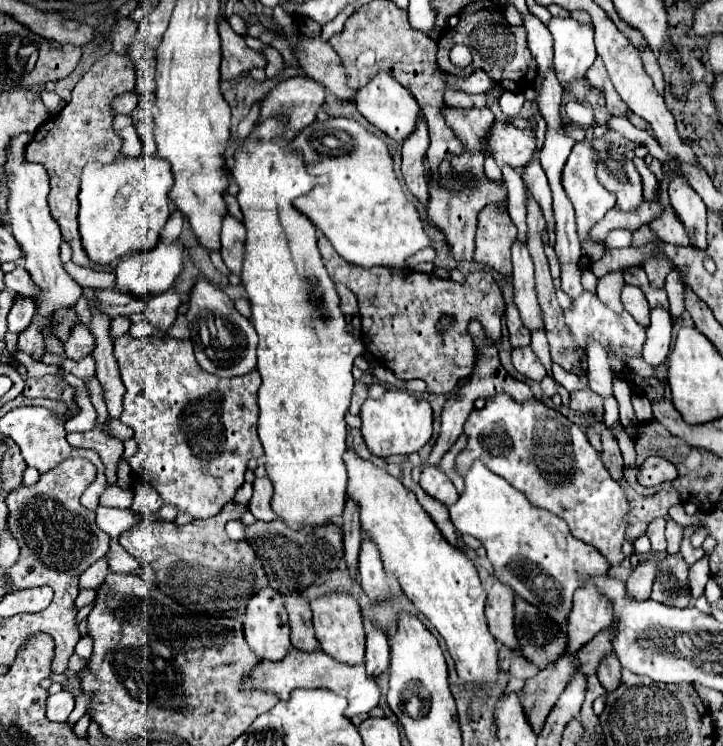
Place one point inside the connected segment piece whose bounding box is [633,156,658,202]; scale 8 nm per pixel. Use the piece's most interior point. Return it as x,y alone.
649,181

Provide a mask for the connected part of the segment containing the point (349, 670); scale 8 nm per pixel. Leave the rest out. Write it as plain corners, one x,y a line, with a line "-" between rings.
292,649
282,661
260,661
260,665
256,667
256,671
252,673
252,681
250,685
256,685
260,689
266,691
274,691
280,699
288,699
290,691
296,687
304,687
304,689
314,689
314,687
326,687
332,689
338,695
344,695
348,699
348,707
344,711
344,715
350,719
354,715
360,713
368,713
370,709
374,709
380,701
380,685
374,677
366,675
364,663
360,665
340,665
338,661
334,661
332,657
328,657
324,651
300,651
300,649

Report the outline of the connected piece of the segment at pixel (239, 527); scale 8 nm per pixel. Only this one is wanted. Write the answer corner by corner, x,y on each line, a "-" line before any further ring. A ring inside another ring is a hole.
230,521
228,525
226,525
226,533
228,533
228,537
232,539
232,541
244,541
244,523
242,521

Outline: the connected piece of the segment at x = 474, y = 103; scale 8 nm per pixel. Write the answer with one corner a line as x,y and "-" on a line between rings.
446,91
446,97
444,97
446,105
448,107
454,107
454,109
468,109
472,108
484,108
486,107
486,95
468,95
468,93
462,93
462,91

